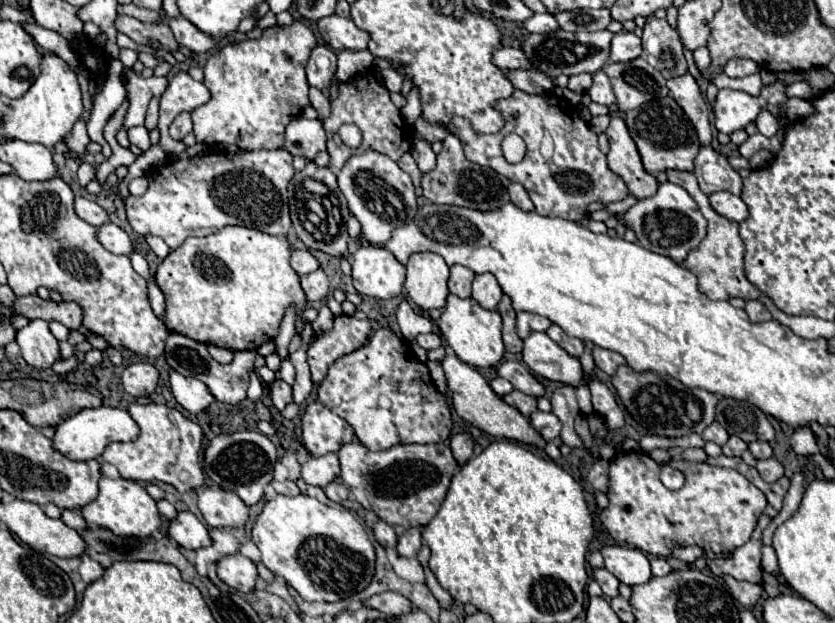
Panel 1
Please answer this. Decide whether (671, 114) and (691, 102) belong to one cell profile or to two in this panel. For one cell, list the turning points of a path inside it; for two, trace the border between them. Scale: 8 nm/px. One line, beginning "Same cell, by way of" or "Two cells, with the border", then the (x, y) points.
Two cells, with the border (669, 95), (672, 95), (672, 98), (676, 100), (679, 107), (682, 107), (682, 110), (688, 115), (690, 122), (694, 125), (697, 132), (701, 147)

